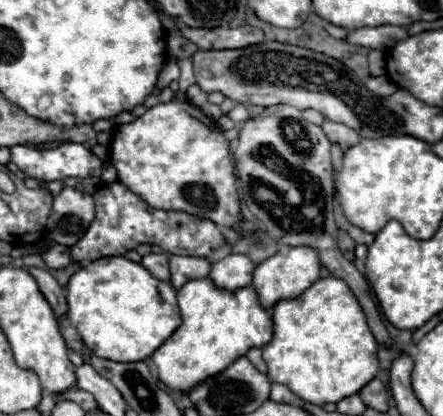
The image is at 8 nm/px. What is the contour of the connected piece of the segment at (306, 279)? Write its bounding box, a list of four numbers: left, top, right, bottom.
[252,246,320,310]

